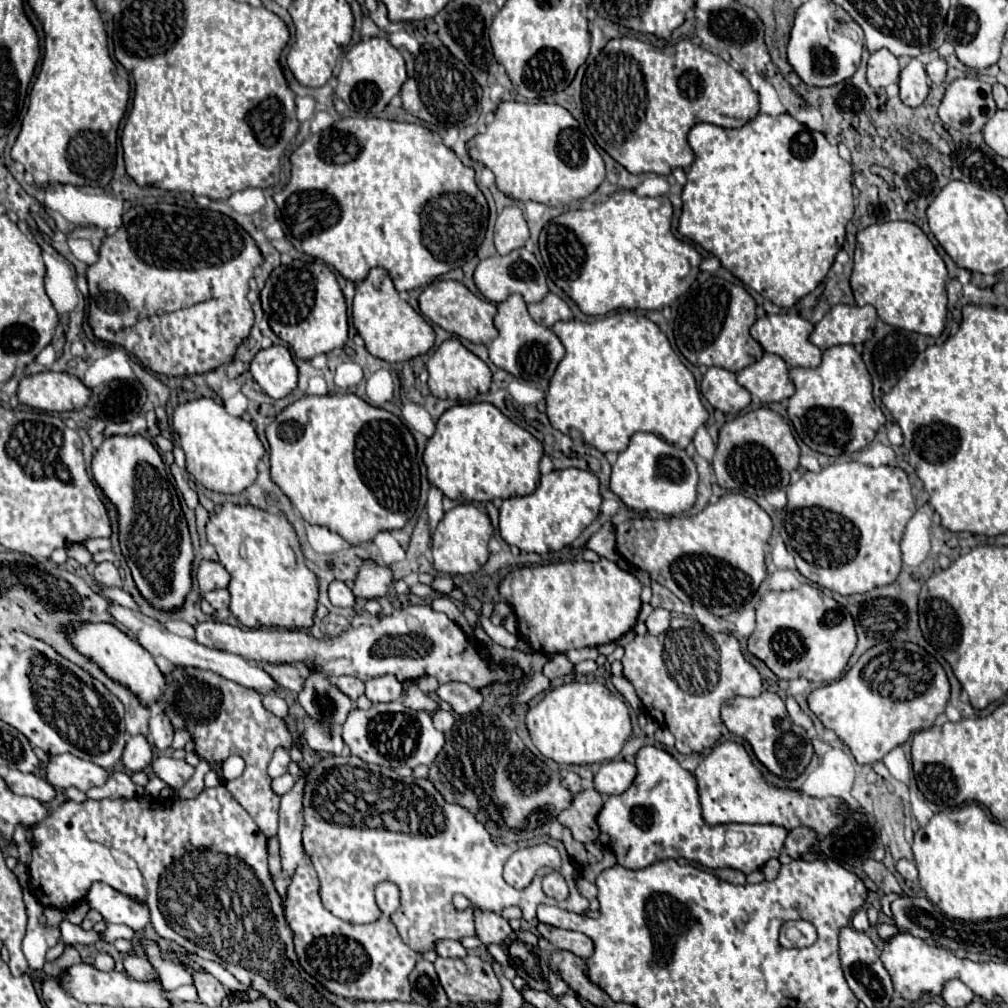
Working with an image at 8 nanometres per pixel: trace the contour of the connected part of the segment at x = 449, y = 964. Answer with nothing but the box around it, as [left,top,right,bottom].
[433,955,501,1007]

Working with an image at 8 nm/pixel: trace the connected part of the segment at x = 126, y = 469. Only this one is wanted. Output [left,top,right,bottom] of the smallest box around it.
[91,435,193,609]

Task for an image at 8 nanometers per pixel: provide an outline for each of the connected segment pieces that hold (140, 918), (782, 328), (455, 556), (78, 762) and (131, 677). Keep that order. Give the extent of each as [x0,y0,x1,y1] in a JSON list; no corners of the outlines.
[[85,883,149,933],[751,313,821,367],[431,503,493,575],[39,753,109,791],[69,623,163,705]]

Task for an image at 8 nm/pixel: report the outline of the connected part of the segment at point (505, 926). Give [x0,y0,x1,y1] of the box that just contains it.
[473,907,511,945]

